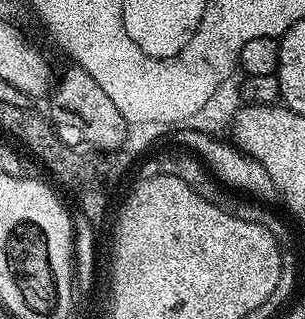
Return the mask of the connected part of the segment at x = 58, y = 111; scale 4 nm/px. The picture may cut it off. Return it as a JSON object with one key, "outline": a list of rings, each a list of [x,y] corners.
{"outline":[[[71,66],[64,73],[59,73],[59,83],[53,87],[50,93],[52,100],[52,116],[55,127],[69,141],[79,142],[93,150],[116,150],[121,147],[124,139],[129,139],[130,125],[127,120],[118,114],[118,108],[110,97],[98,86],[96,77],[86,74],[79,66]]]}

